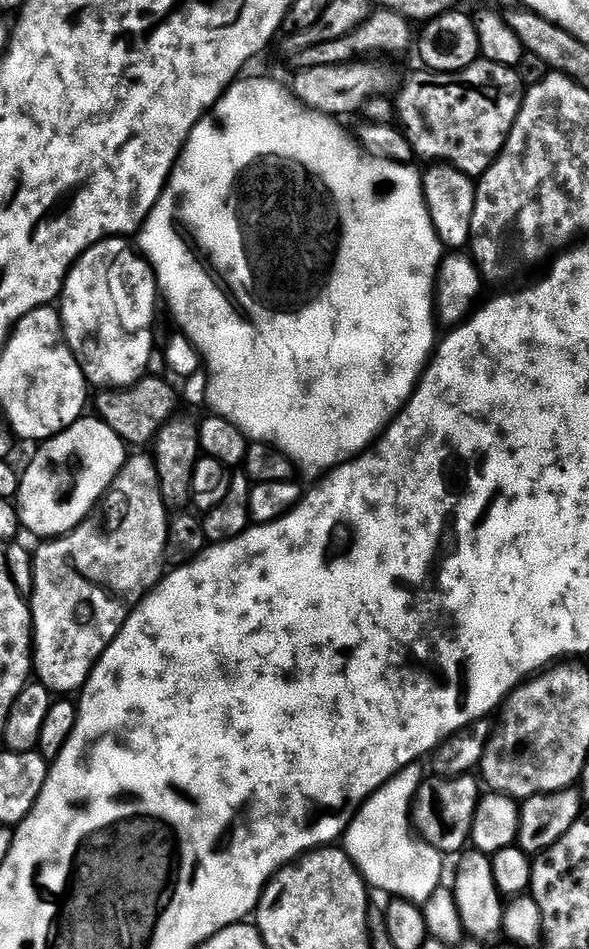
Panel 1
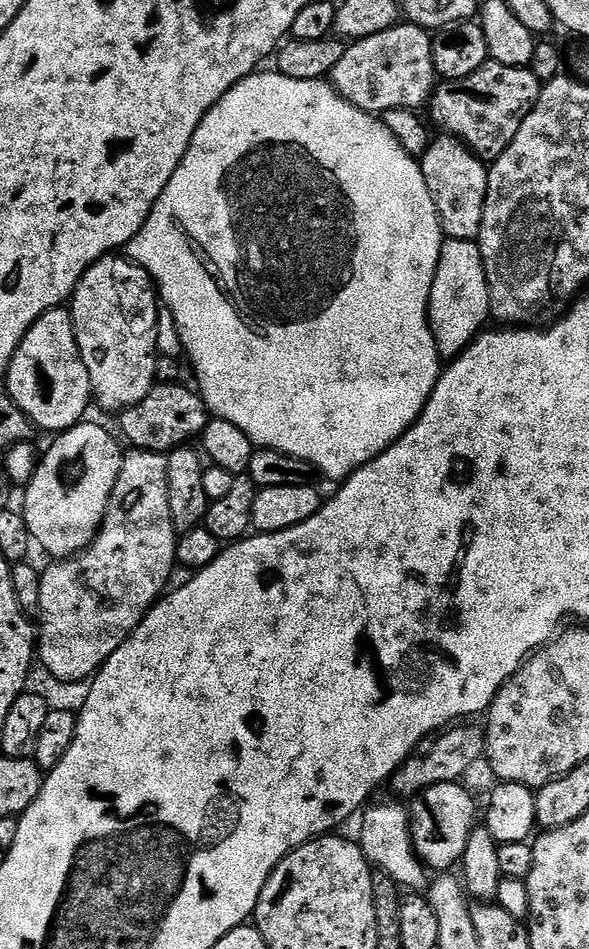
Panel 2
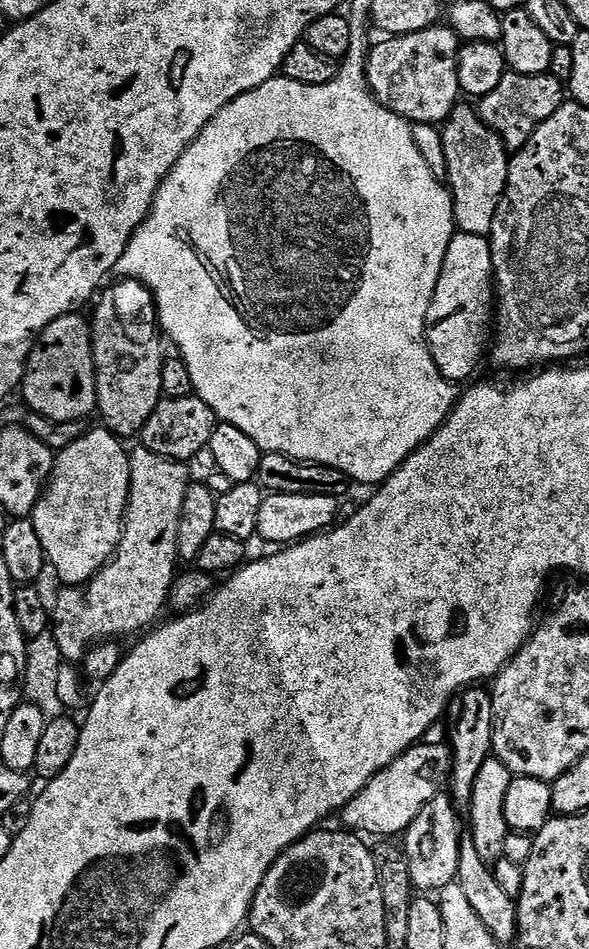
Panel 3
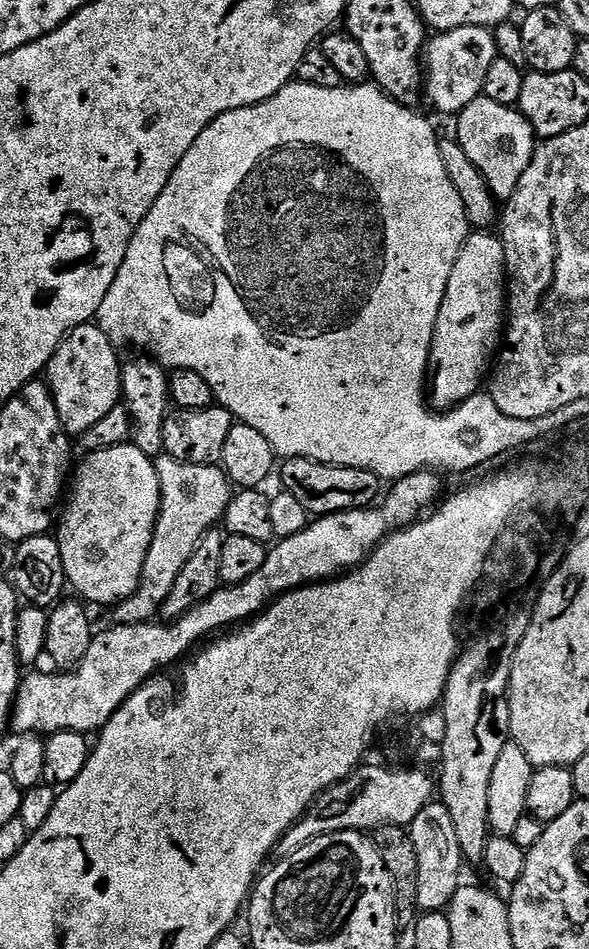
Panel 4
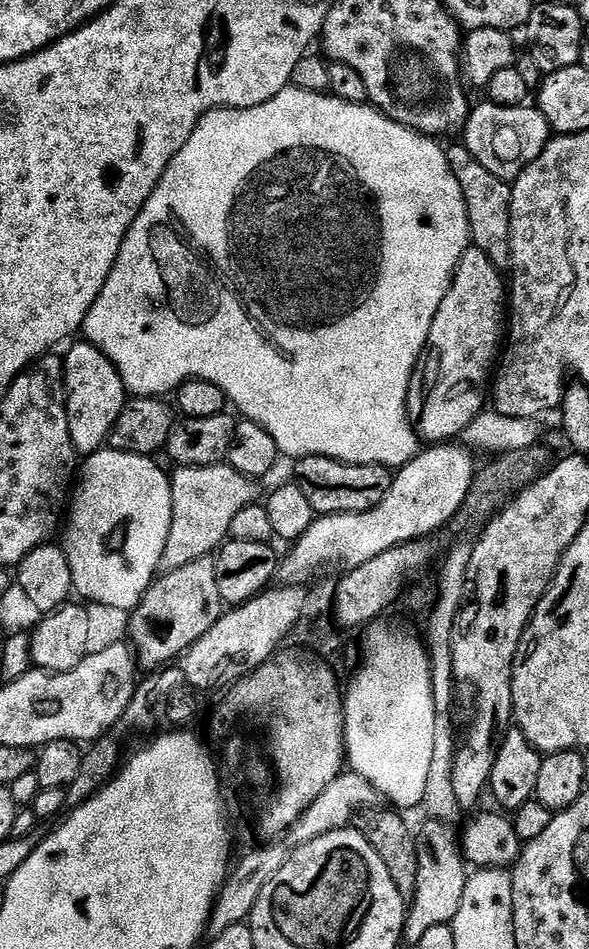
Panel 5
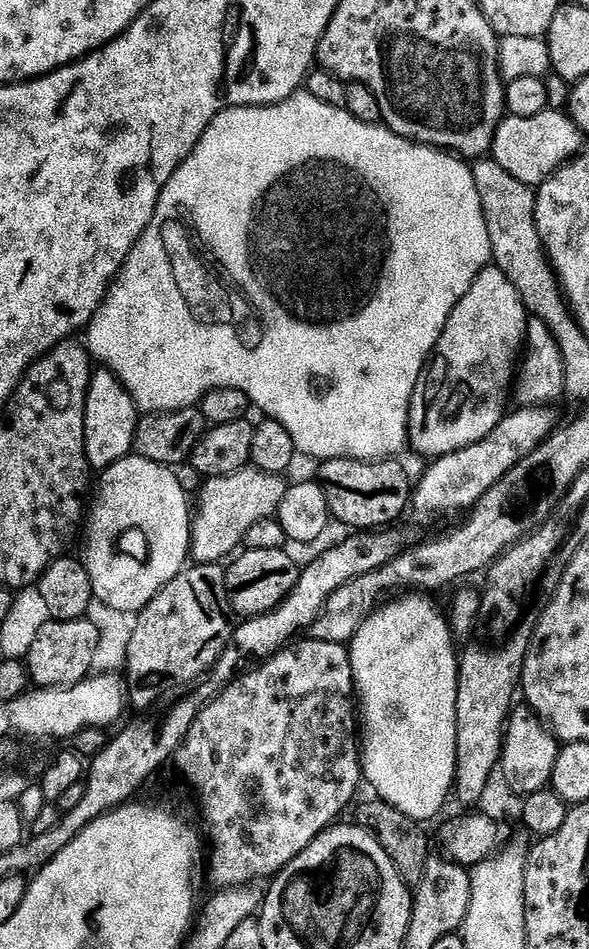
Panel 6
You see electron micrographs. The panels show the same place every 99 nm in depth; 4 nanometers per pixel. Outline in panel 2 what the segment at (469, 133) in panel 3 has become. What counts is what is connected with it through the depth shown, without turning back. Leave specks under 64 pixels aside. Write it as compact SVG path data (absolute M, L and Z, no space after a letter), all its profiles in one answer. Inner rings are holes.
M455 136L435 137L420 160L427 188L435 200L440 226L450 240L475 241L480 235L484 203L488 193L488 168L467 144L461 144Z

